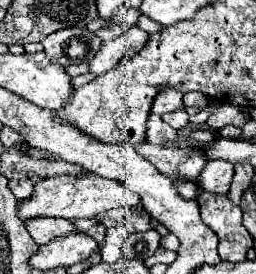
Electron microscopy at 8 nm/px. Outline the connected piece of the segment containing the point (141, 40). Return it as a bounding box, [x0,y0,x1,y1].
[90,25,150,75]

